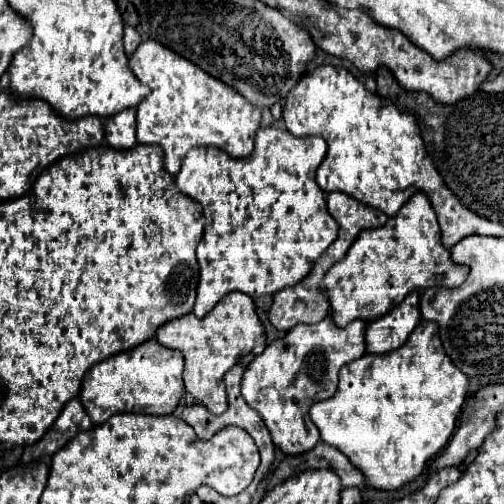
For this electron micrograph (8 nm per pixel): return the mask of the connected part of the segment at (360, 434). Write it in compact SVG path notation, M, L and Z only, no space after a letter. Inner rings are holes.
M421 321L407 341L409 343L395 351L381 355L365 353L361 359L345 365L341 369L337 393L325 401L317 401L309 409L311 421L321 431L321 439L347 455L353 465L363 469L367 485L373 489L395 491L421 475L427 461L437 457L449 443L467 397L469 377L457 369L445 353L439 339L439 327L435 323Z

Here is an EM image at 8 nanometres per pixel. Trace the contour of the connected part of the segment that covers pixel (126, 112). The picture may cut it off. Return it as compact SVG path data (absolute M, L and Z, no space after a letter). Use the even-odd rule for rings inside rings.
M123 109L121 113L105 121L105 139L115 149L129 149L137 143L135 139L135 109Z

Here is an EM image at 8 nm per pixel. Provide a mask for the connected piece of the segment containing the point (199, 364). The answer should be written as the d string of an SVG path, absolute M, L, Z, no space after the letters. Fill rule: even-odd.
M237 291L227 293L227 297L223 297L223 301L219 301L219 305L215 305L215 309L203 319L187 313L183 317L177 317L175 321L167 321L157 329L155 337L163 347L179 349L185 355L185 389L215 415L227 409L223 375L237 363L241 355L253 357L263 353L263 349L267 347L265 327L255 311L253 299Z

